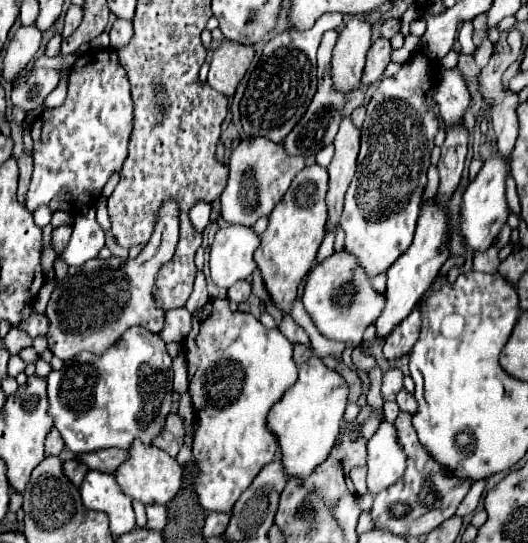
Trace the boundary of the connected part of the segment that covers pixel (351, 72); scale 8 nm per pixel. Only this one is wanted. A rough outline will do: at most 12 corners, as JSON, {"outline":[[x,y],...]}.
{"outline":[[350,19],[332,55],[342,91],[360,83],[372,23]]}

